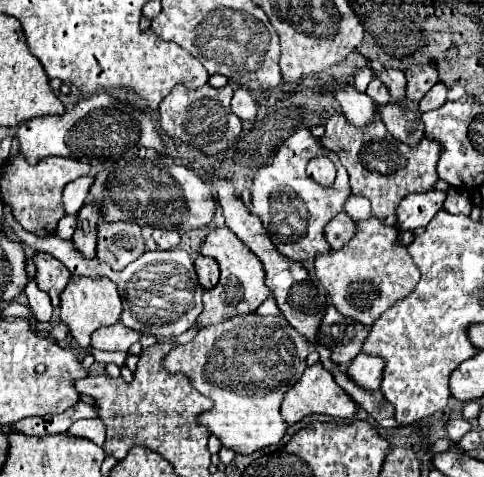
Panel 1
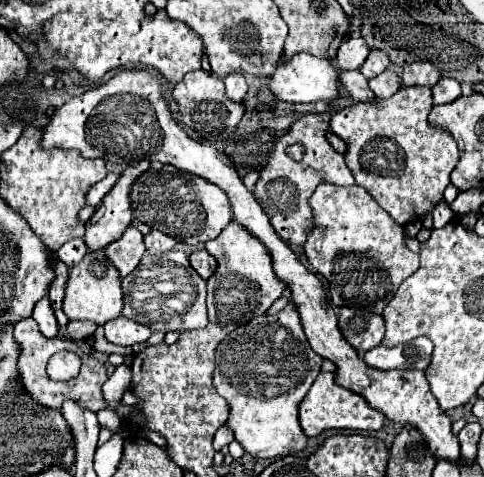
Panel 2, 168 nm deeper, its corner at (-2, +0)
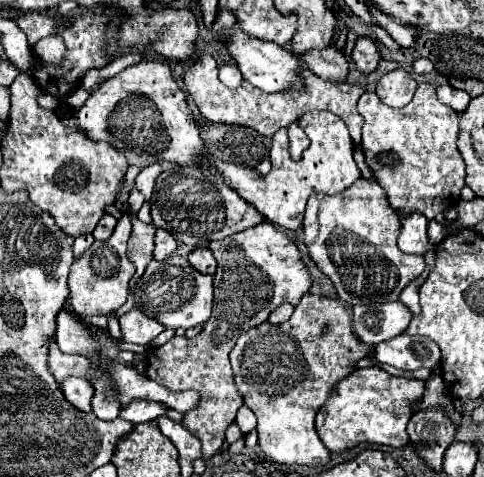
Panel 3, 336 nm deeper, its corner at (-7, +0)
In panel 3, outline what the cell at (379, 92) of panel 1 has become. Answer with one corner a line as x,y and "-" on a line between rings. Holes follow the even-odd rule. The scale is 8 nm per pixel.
391,70
387,72
379,82
377,82
377,90
375,94
379,96
379,100
387,106
393,108
403,108
405,104
411,102
413,94
415,94
417,82
413,80
413,76
405,70

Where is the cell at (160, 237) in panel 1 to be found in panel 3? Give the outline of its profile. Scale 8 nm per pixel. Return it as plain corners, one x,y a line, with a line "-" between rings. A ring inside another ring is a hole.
157,230
155,234
155,250
153,250
153,258
155,260
163,260
169,254
173,254
173,250
177,248
177,242
173,240
173,236
167,230

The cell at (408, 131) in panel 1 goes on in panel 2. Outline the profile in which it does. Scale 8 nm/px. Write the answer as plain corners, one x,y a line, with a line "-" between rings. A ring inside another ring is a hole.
340,70
338,72
338,82
352,96
354,102
358,102
358,100
364,102
364,100
374,98
374,94
370,94
368,80
358,70

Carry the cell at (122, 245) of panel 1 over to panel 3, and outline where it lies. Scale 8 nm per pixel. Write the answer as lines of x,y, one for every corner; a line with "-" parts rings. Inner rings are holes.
137,218
131,220
133,222
133,230
129,236
129,244
127,244
127,258
131,260
131,264
137,268
135,276
131,280
131,286
135,286
135,282
139,280
139,276
143,274
145,266
151,262
153,258
153,236
155,236
155,226
153,224
143,224

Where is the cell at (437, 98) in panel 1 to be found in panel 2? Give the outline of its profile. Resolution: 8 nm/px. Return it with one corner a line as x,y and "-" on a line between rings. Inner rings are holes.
440,78
438,84
432,88
434,104
448,104
454,102
458,96
462,96
460,82
454,78

